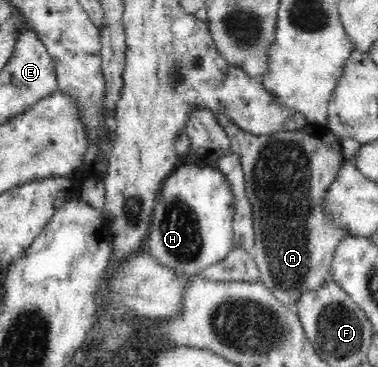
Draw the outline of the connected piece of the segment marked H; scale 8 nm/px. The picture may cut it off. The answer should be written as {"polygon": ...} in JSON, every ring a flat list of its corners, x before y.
{"polygon":[[192,163,179,166,166,177,159,190,159,201,154,206,150,234,145,242,150,255,156,258,158,265,166,266,174,273,200,275,206,268,224,260,230,254,230,249,234,247,234,241,232,241,234,206,236,206,236,200,234,200,231,186,216,166,200,166]]}

